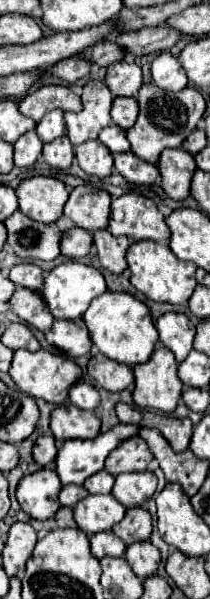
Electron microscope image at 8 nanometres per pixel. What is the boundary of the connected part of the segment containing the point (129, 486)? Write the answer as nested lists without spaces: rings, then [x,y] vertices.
[[[151,471],[121,473],[115,477],[113,497],[127,509],[143,505],[157,489],[157,477]]]

